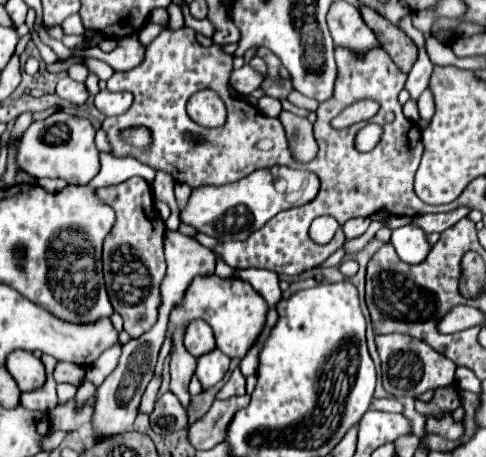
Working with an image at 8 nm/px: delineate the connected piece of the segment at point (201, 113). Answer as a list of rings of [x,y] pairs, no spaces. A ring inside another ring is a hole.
[[[210,89],[193,94],[189,98],[186,109],[189,118],[193,118],[195,124],[201,124],[205,128],[219,128],[225,123],[227,117],[223,101]]]

